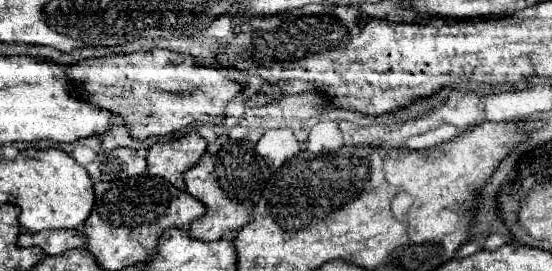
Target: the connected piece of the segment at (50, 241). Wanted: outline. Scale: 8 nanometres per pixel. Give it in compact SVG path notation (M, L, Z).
M43 230L39 234L23 232L19 236L19 246L41 246L47 254L63 254L73 248L83 248L87 236L81 230Z

